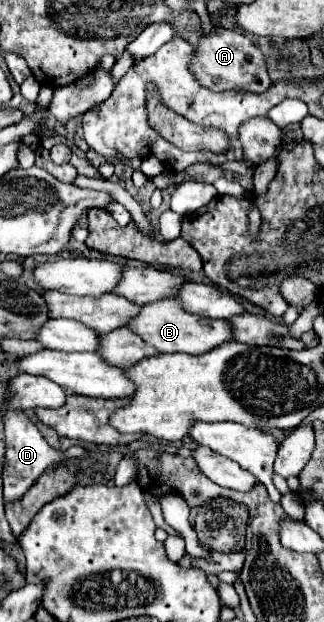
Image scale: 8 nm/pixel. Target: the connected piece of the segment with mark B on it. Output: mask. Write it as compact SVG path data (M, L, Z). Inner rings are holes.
M158 299L154 303L146 303L140 307L140 313L132 317L126 325L130 331L140 335L146 345L154 347L158 353L188 353L188 355L202 355L212 347L230 341L232 333L226 321L222 319L206 319L200 315L192 315L182 311L180 303L174 299Z

